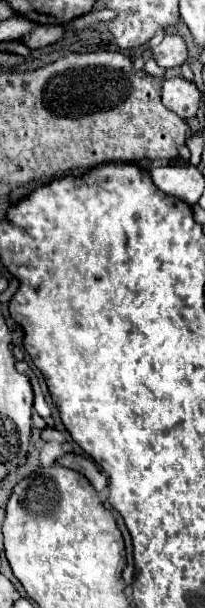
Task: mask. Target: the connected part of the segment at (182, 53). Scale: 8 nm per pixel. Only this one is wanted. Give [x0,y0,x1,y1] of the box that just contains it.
[151,33,187,69]

